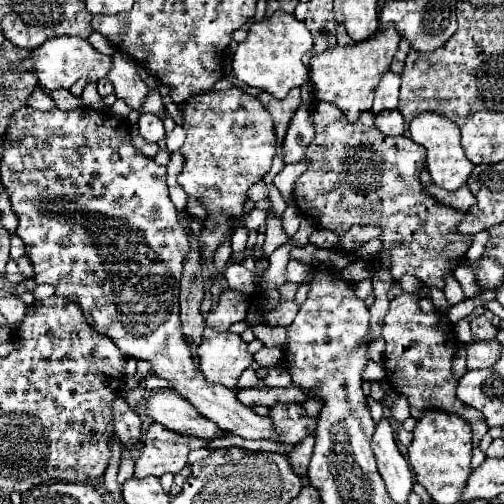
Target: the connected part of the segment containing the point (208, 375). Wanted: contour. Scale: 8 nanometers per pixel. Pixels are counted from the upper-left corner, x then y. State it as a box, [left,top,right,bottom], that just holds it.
[198,327,254,389]

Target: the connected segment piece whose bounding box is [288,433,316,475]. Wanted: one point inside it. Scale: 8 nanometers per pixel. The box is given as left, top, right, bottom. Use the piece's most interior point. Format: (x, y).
(300, 456)

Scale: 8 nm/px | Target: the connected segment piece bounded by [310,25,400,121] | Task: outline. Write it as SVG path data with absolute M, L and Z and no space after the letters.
M388 25L386 29L378 29L376 35L366 41L346 47L334 45L320 55L314 55L310 61L310 81L314 87L314 97L338 105L346 113L348 121L356 121L356 111L372 109L374 89L380 83L382 75L390 71L390 63L398 51L398 43L398 31L394 29L394 25Z

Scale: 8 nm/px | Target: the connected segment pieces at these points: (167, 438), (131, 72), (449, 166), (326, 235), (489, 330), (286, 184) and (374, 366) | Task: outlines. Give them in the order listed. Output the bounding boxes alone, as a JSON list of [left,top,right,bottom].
[[136,423,208,477],[108,53,148,111],[410,113,474,191],[310,230,338,249],[470,315,496,341],[274,159,308,201],[362,361,386,381]]

